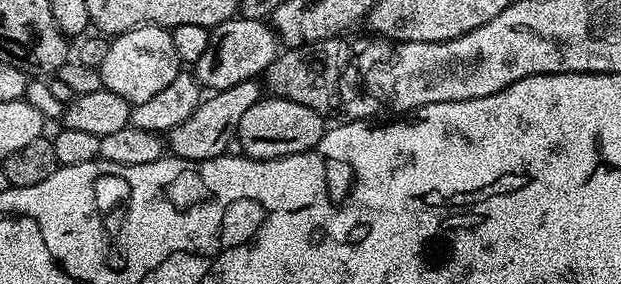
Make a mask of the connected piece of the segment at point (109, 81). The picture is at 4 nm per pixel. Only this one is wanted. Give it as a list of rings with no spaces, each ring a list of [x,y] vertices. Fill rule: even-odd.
[[[142,25],[127,33],[119,33],[110,41],[108,56],[100,66],[102,88],[120,95],[131,106],[144,103],[144,99],[152,99],[176,79],[180,72],[180,62],[176,55],[176,47],[172,43],[171,30],[161,25]]]

